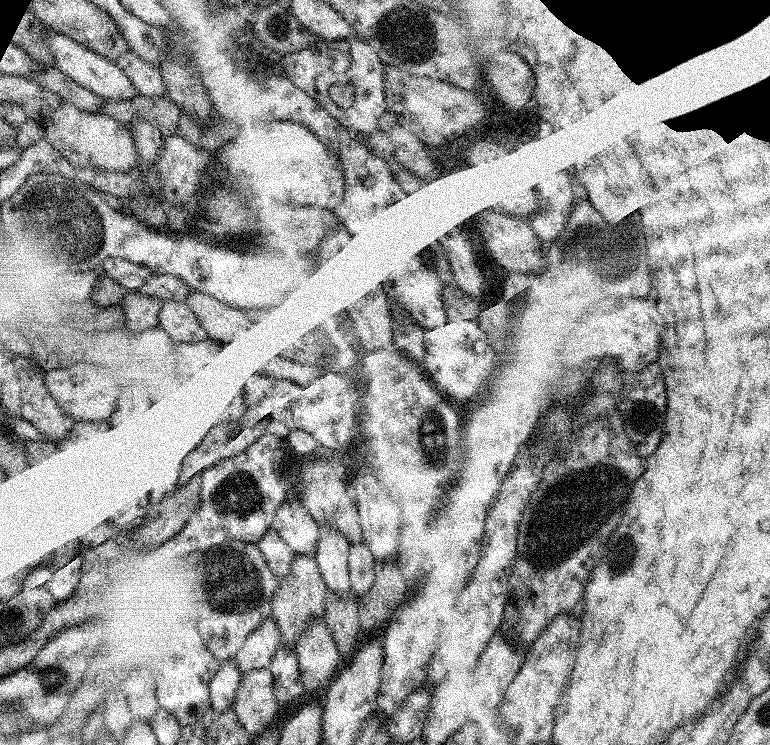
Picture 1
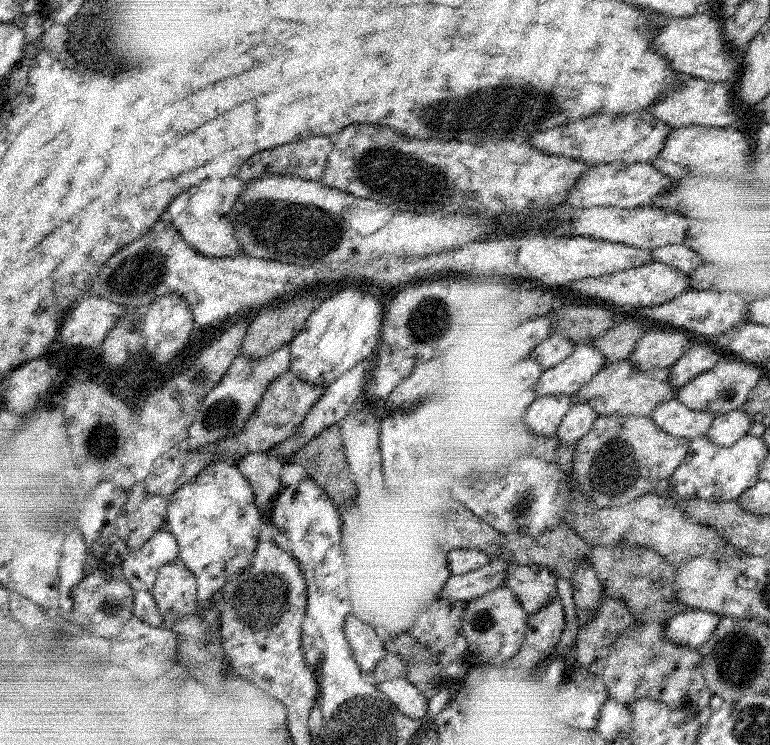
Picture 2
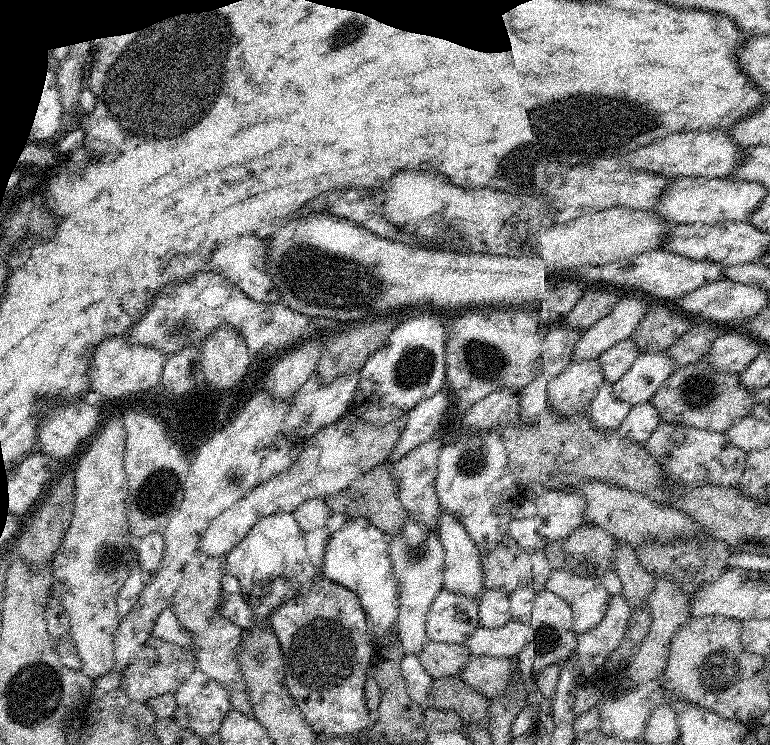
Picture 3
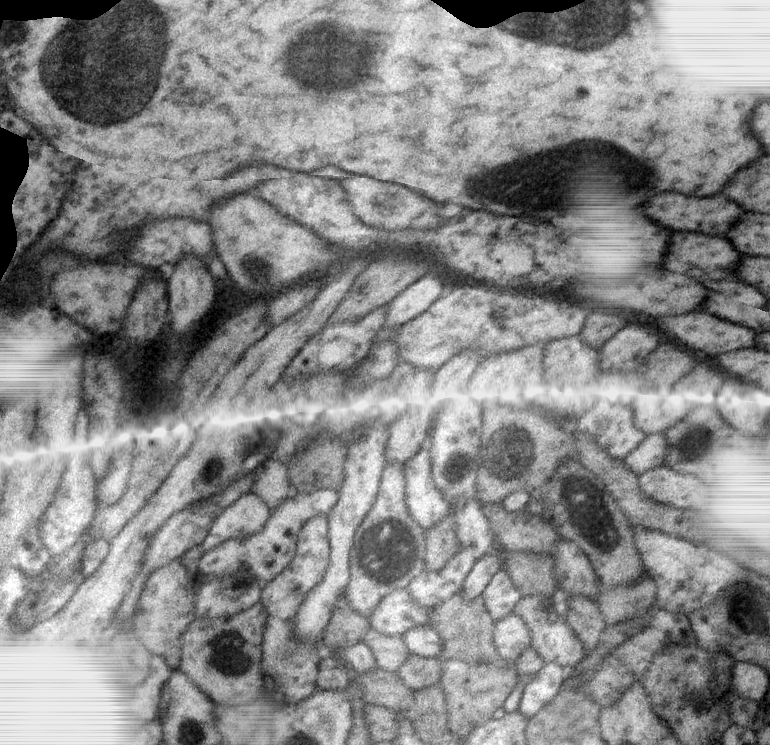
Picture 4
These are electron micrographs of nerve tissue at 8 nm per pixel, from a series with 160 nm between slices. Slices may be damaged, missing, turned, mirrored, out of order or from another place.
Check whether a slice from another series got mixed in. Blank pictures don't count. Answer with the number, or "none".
none

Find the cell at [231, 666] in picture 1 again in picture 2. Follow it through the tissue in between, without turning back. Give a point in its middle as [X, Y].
[727, 428]

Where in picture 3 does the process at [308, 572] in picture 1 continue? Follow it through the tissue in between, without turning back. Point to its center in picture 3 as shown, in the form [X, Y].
[696, 397]

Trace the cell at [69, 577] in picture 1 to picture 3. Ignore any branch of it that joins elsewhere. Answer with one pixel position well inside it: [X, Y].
[761, 638]

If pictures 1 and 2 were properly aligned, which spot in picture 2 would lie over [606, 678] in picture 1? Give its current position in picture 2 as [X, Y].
[547, 75]

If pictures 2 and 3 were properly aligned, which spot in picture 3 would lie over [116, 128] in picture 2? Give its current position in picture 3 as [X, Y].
[173, 181]

